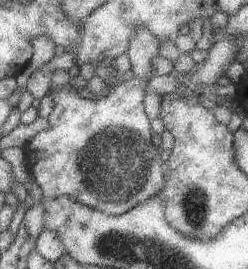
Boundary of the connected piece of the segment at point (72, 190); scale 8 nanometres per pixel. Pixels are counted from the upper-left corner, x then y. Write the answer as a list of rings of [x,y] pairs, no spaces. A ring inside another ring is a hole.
[[[128,74],[117,78],[113,90],[102,96],[102,99],[82,97],[80,89],[76,89],[71,82],[50,92],[55,105],[48,117],[50,125],[25,145],[26,163],[45,198],[55,199],[68,195],[104,214],[118,216],[136,207],[138,203],[146,202],[162,190],[164,173],[160,169],[160,155],[150,141],[150,121],[142,109],[142,79],[146,79],[148,83],[151,77]]]

